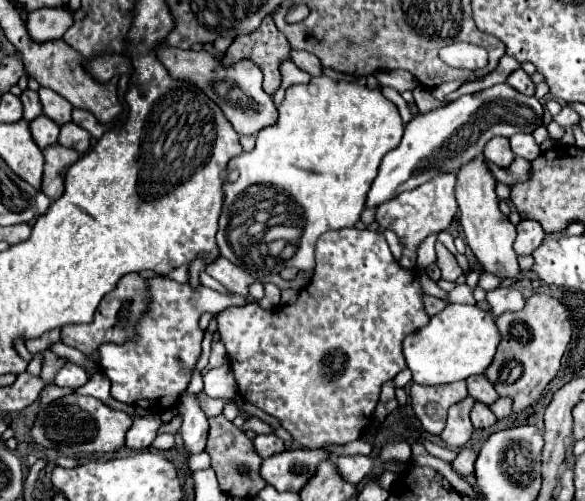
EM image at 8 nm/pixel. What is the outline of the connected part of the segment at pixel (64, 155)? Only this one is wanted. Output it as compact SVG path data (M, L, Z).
M55 143L55 145L45 147L43 155L45 155L45 167L43 167L43 187L41 187L41 191L49 199L55 201L63 195L65 171L79 159L79 153L75 149L69 149L69 147Z

